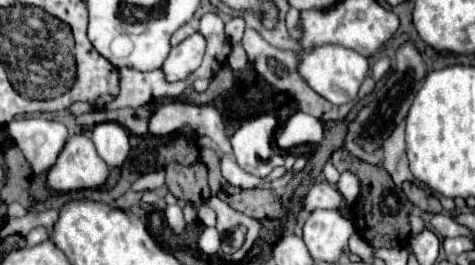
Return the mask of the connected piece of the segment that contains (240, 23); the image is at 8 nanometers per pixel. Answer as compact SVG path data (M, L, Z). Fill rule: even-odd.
M242 17L232 18L225 24L225 35L231 45L241 42L245 28L246 24Z

